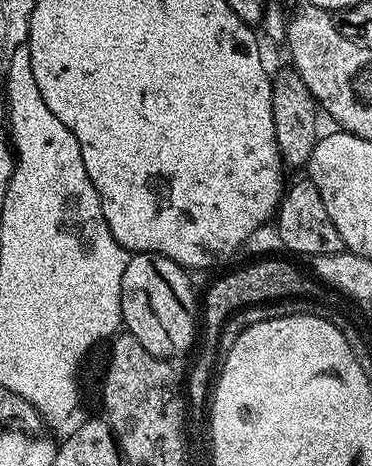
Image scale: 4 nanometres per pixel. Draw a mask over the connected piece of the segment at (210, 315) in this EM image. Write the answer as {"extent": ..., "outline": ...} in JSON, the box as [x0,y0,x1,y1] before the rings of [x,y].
{"extent":[201,257,316,347],"outline":[[[271,257],[268,261],[255,261],[252,265],[243,265],[224,277],[219,277],[207,289],[207,294],[201,297],[201,341],[211,347],[219,337],[223,324],[234,315],[238,309],[247,309],[250,305],[263,305],[266,301],[279,301],[282,297],[295,297],[298,293],[311,293],[316,282],[303,273],[295,265],[287,261],[278,261]]]}

